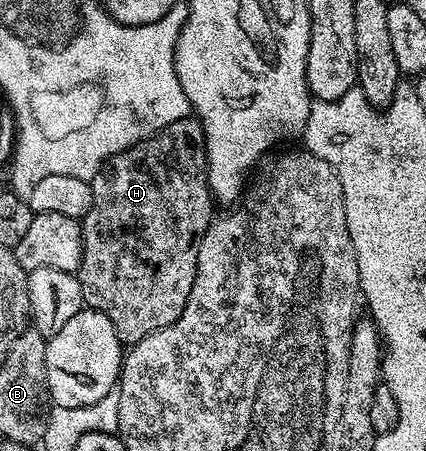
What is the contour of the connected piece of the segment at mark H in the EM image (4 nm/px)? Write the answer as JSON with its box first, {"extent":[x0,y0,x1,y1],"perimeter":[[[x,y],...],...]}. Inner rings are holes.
{"extent":[78,114,214,345],"perimeter":[[[189,114],[186,118],[156,132],[150,138],[114,154],[100,167],[98,174],[90,182],[94,202],[90,202],[90,210],[82,218],[84,245],[82,246],[82,262],[78,275],[85,305],[93,308],[96,312],[106,314],[106,318],[110,318],[121,345],[137,344],[142,338],[146,338],[146,334],[154,334],[154,330],[162,330],[162,326],[170,326],[182,314],[182,310],[186,306],[186,298],[190,298],[190,286],[194,286],[194,274],[198,266],[198,246],[214,219],[214,211],[212,212],[214,201],[208,185],[207,167],[208,163],[204,153],[204,131],[195,115]]]}

